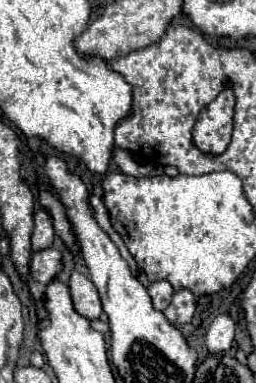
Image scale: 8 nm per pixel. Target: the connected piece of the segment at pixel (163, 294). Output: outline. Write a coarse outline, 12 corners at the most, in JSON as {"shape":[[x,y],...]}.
{"shape":[[165,280],[147,290],[153,308],[163,312],[171,304],[173,286]]}

